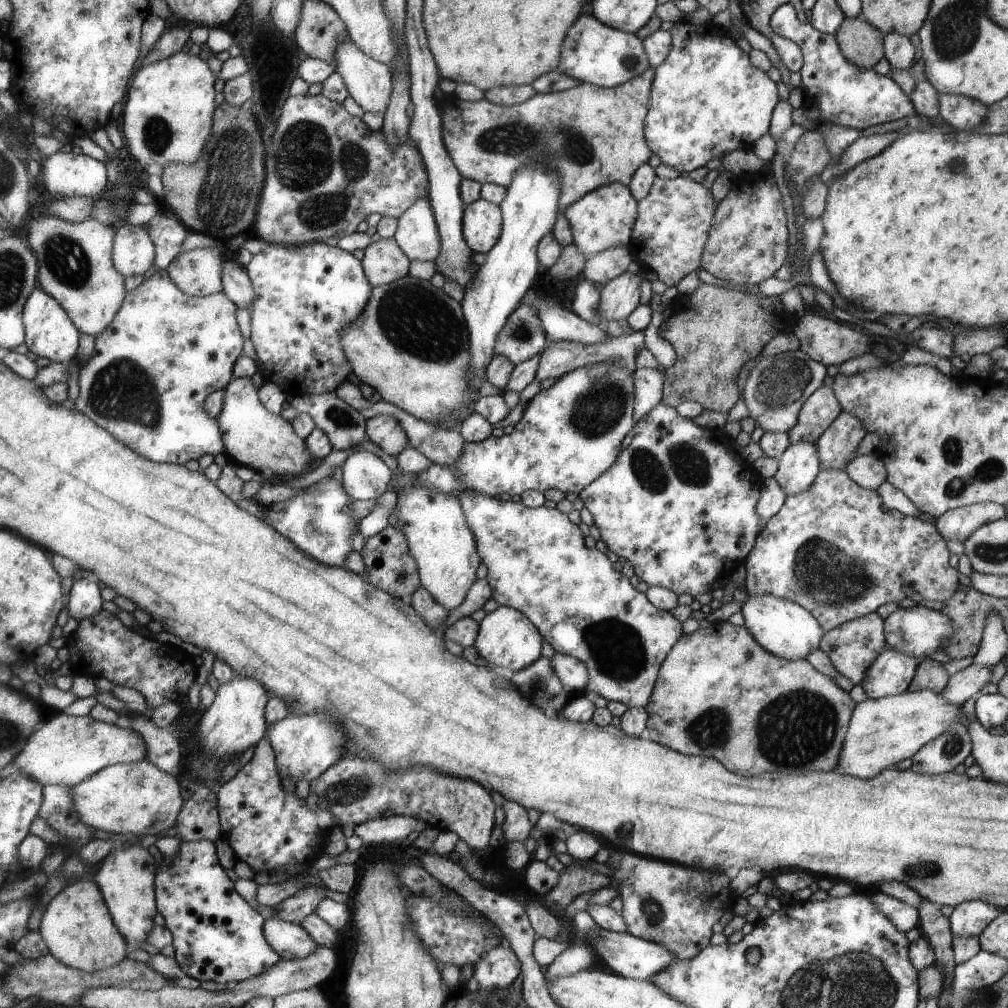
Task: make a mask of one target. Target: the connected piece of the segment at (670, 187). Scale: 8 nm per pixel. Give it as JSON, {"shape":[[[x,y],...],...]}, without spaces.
{"shape":[[[690,177],[655,179],[649,195],[637,202],[637,222],[633,226],[633,238],[627,245],[635,266],[654,272],[667,287],[676,287],[686,276],[699,270],[708,230],[713,226],[712,204],[718,208],[710,190]]]}

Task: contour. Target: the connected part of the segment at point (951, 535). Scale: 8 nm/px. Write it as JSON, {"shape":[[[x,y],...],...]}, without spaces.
{"shape":[[[982,502],[947,511],[936,518],[937,530],[946,538],[964,542],[975,529],[1005,517],[1005,506]]]}

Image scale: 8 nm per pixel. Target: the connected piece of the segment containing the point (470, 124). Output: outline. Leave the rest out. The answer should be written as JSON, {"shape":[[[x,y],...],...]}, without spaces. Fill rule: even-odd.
{"shape":[[[654,67],[628,80],[618,87],[600,87],[582,83],[570,90],[552,93],[536,93],[530,100],[512,106],[490,103],[488,100],[465,102],[454,93],[441,100],[442,142],[461,172],[461,198],[466,206],[481,199],[481,187],[485,183],[498,184],[508,189],[518,170],[528,166],[544,166],[558,174],[562,180],[558,205],[564,212],[582,196],[612,183],[629,186],[638,168],[648,162],[653,150],[645,138],[645,119],[650,111],[650,94],[654,83]]]}

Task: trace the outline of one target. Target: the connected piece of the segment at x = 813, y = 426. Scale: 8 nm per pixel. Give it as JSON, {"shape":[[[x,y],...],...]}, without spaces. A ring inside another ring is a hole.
{"shape":[[[822,386],[810,396],[796,426],[788,430],[790,444],[816,443],[841,415],[841,402],[830,386]]]}

